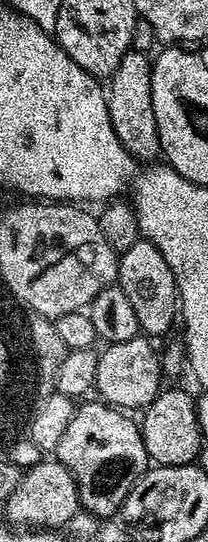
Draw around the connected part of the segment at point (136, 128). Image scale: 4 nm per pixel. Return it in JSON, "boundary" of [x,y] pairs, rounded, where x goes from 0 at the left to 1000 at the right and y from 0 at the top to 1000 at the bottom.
{"boundary":[[[659,89],[572,111],[572,125],[519,146],[519,203],[538,234],[577,264],[611,273],[639,292],[678,299],[726,299],[774,284],[774,260],[760,251],[760,231],[745,225],[740,185],[726,179],[726,133],[736,116],[721,101],[673,100]]]}

